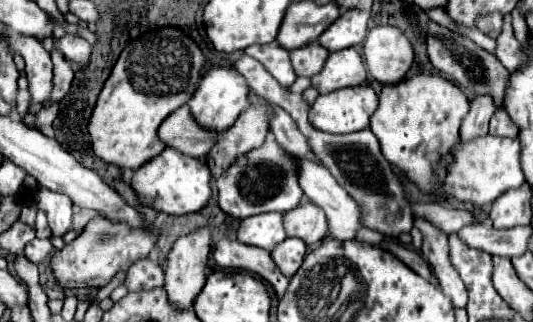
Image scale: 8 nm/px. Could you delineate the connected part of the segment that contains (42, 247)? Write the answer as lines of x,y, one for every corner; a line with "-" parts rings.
33,239
29,241
29,245
25,245
25,255
33,261
33,263
39,263
43,259
49,259
49,255
53,253
53,245
49,239

